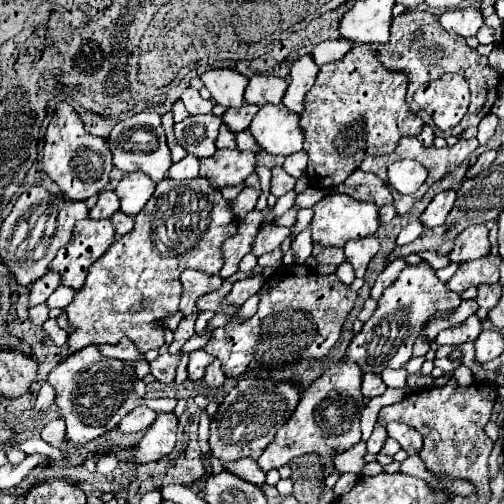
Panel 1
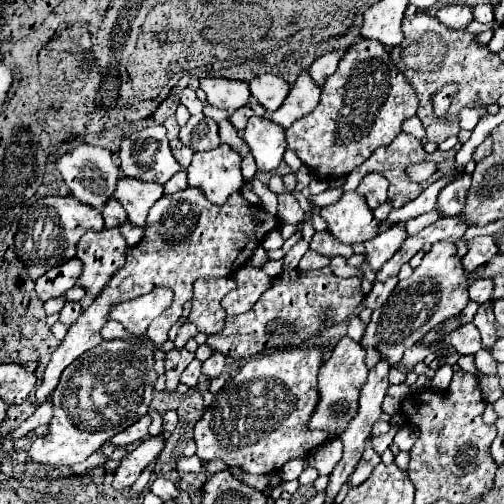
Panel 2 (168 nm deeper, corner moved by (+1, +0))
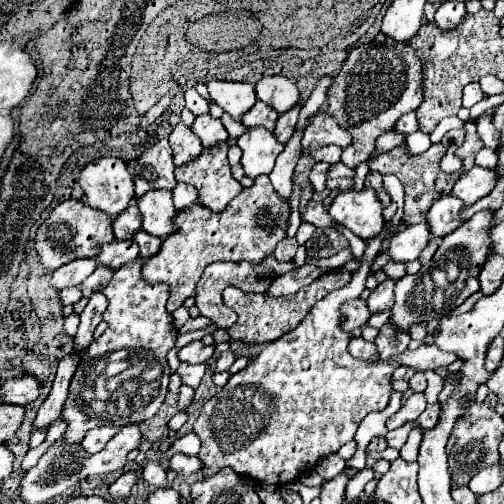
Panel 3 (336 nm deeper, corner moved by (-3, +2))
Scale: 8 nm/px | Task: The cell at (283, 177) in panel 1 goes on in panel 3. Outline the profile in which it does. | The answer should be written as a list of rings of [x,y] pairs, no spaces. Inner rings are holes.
[[[309,202],[307,210],[303,212],[303,222],[311,222],[317,228],[335,228],[337,222],[331,220],[329,212],[325,210],[323,202]]]

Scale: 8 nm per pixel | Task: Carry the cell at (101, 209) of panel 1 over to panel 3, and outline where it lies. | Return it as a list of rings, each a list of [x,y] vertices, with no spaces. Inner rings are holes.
[[[131,202],[131,206],[113,220],[113,230],[117,240],[133,238],[141,230],[141,212],[135,202]]]

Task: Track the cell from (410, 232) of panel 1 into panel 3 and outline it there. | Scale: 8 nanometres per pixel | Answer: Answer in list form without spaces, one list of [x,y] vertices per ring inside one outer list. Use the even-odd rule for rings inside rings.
[[[451,194],[435,200],[427,214],[427,224],[431,228],[431,234],[437,238],[443,238],[449,232],[457,230],[463,224],[463,220],[459,216],[463,208],[465,208],[465,204],[461,204],[461,200],[457,200]]]

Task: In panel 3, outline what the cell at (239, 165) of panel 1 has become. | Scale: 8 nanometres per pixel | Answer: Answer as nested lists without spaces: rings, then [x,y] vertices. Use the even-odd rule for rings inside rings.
[[[225,142],[217,144],[217,148],[203,150],[203,154],[175,170],[177,182],[187,182],[197,188],[199,204],[205,204],[211,212],[221,212],[229,200],[233,200],[243,188],[231,176],[231,168],[227,162],[229,146]]]

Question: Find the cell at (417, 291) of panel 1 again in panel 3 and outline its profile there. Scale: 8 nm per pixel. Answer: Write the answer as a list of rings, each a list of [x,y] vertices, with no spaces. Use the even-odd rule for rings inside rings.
[[[493,210],[477,212],[461,228],[443,238],[441,246],[437,248],[429,264],[425,264],[417,274],[403,276],[397,280],[391,324],[399,326],[401,330],[407,330],[415,322],[431,322],[433,318],[449,314],[451,312],[449,308],[457,308],[471,294],[479,292],[477,272],[481,272],[481,264],[485,264],[485,256],[493,248],[493,240],[489,234],[493,216],[495,216]]]

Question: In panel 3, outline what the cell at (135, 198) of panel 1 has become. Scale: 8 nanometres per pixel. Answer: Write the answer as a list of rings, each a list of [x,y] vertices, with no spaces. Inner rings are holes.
[[[169,190],[147,192],[137,200],[137,206],[143,214],[143,230],[149,232],[151,236],[165,240],[167,236],[177,232],[175,224],[177,210],[173,206]]]

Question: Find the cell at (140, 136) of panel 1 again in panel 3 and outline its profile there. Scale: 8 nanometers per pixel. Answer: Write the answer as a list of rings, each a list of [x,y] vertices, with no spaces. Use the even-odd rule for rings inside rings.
[[[161,140],[137,160],[133,198],[137,200],[141,198],[141,194],[157,188],[173,190],[177,184],[173,172],[175,172],[175,164],[173,164],[173,152],[169,140]]]

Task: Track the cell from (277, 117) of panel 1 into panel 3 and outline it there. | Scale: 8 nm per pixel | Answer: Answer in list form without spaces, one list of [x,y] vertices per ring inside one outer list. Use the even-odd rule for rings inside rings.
[[[249,128],[239,140],[237,146],[241,148],[241,166],[247,178],[257,178],[261,174],[271,174],[275,166],[275,158],[283,152],[283,144],[265,130],[265,128]]]

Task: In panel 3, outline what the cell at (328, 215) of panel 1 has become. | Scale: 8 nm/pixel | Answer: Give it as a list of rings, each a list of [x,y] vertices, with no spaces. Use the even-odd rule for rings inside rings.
[[[347,190],[339,192],[329,208],[329,214],[335,222],[347,226],[353,234],[357,234],[363,240],[375,238],[383,226],[383,206],[377,200],[373,190]]]

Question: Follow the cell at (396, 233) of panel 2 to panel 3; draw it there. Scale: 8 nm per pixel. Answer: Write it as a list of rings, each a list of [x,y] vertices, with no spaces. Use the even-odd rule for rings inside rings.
[[[411,224],[403,228],[389,246],[389,256],[397,262],[417,260],[427,242],[431,240],[431,232],[427,224]]]

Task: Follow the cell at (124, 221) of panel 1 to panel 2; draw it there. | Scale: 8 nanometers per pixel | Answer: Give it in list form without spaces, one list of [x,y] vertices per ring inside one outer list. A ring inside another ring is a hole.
[[[129,220],[125,224],[121,224],[119,230],[121,230],[121,234],[123,234],[123,238],[127,240],[129,246],[135,246],[143,238],[143,232],[145,232],[141,226],[133,226]]]

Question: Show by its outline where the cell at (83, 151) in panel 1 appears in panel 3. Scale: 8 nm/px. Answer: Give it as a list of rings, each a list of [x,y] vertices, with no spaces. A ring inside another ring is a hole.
[[[99,158],[99,162],[91,162],[81,170],[81,180],[79,180],[85,196],[83,202],[91,208],[97,208],[111,218],[119,216],[131,202],[133,198],[133,176],[127,170],[127,164],[121,158]]]

